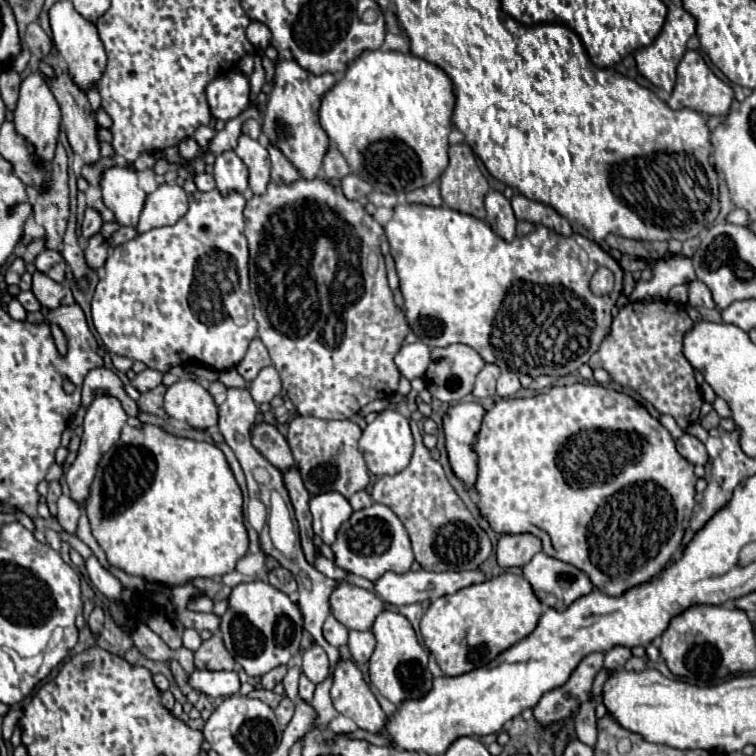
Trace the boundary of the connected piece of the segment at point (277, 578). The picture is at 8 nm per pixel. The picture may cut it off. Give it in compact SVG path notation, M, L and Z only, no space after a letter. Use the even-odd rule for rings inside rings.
M284 567L270 569L268 571L268 581L270 581L270 585L274 585L276 589L280 589L280 591L284 591L288 595L296 591L296 581L294 581L292 573L288 569L284 569Z

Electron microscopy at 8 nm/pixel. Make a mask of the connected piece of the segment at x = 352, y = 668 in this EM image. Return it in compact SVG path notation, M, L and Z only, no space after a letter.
M340 659L332 673L330 693L334 707L342 715L350 717L360 729L370 733L380 733L384 729L386 715L354 661Z

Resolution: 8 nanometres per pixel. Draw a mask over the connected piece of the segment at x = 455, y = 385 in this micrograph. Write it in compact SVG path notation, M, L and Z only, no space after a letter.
M460 343L432 349L430 359L430 367L424 375L426 389L444 403L454 403L470 395L478 371L486 365L472 347Z

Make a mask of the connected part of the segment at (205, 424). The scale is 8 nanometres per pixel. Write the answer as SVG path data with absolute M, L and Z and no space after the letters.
M180 379L164 395L168 417L188 423L194 429L208 429L218 421L218 409L204 385L192 379Z

